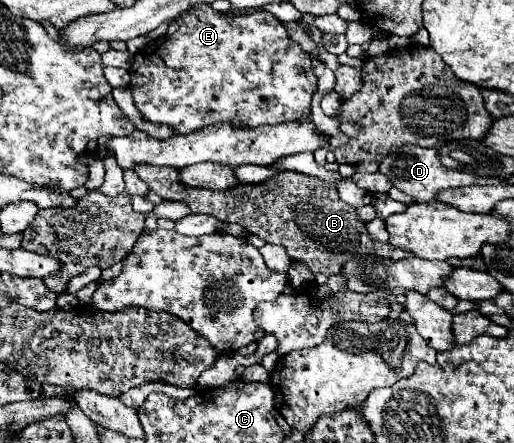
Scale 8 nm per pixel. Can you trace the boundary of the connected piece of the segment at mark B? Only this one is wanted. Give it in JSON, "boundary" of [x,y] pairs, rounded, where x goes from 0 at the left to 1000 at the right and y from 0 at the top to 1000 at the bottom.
{"boundary":[[[265,372],[265,391],[284,418],[292,418],[292,431],[307,436],[315,449],[358,454],[374,481],[401,481],[436,503],[463,503],[518,549],[549,553],[560,580],[576,594],[591,594],[611,625],[619,616],[638,625],[654,621],[661,616],[665,594],[704,576],[735,576],[767,589],[802,580],[798,567],[778,567],[759,558],[759,549],[728,544],[716,530],[712,503],[696,494],[693,467],[681,467],[661,449],[650,413],[580,386],[545,386],[510,413],[459,418],[444,431],[358,422],[346,409],[346,386],[327,377]]]}

